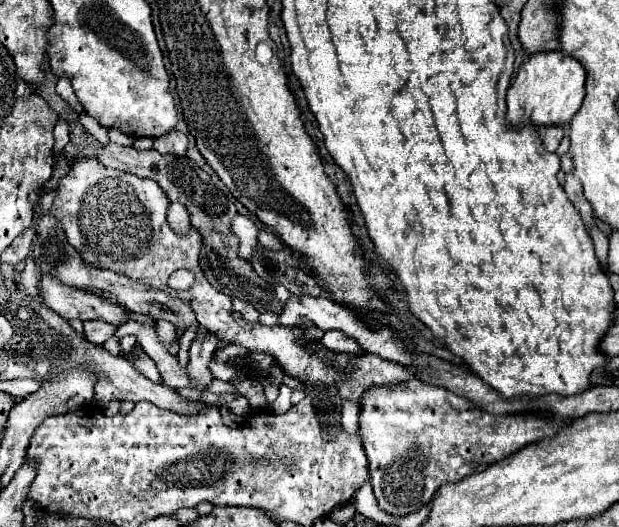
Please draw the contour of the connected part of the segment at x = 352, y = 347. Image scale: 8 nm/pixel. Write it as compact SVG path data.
M335 329L325 331L325 335L323 335L321 341L323 341L323 345L327 349L339 351L339 353L363 353L363 349L359 347L359 343L353 337L345 335L343 331L335 331Z

